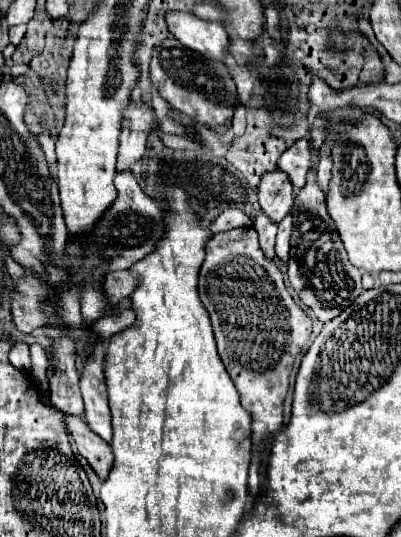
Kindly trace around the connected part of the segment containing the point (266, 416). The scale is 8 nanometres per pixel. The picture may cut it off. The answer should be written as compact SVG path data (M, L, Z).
M253 228L219 232L209 240L207 256L199 272L199 296L209 310L217 350L241 394L241 406L251 414L251 442L255 448L265 436L277 434L283 428L283 402L289 390L289 374L295 358L303 352L303 346L311 338L313 318L299 304L295 304L277 262L263 254Z

